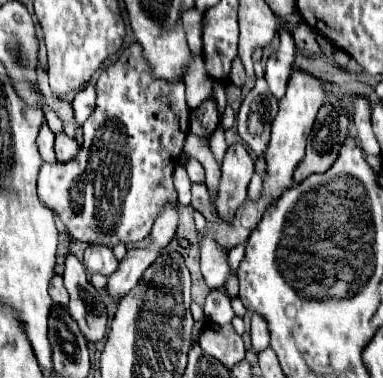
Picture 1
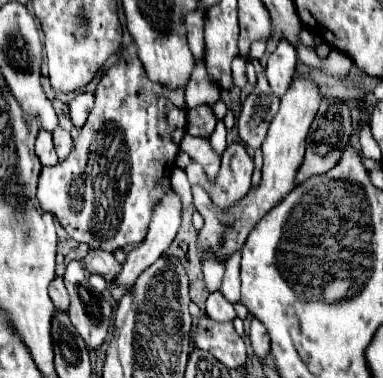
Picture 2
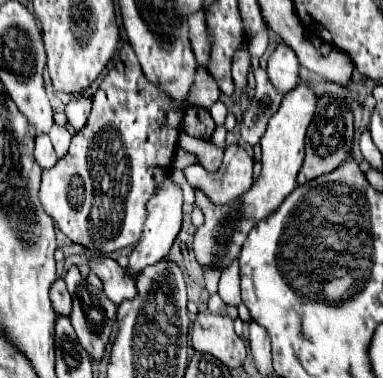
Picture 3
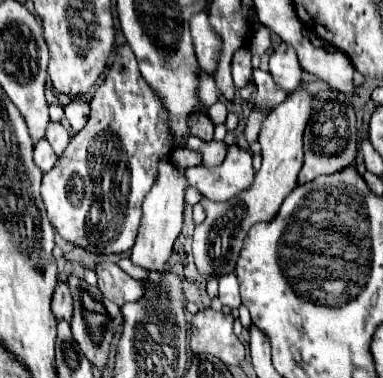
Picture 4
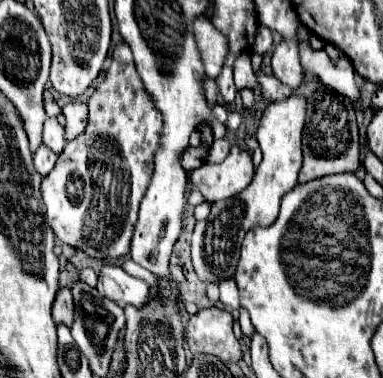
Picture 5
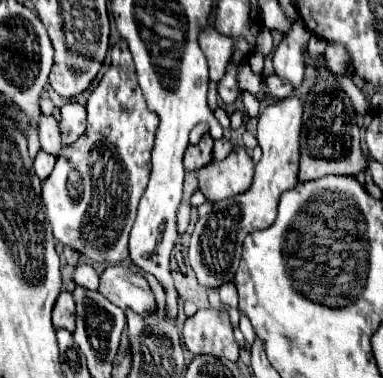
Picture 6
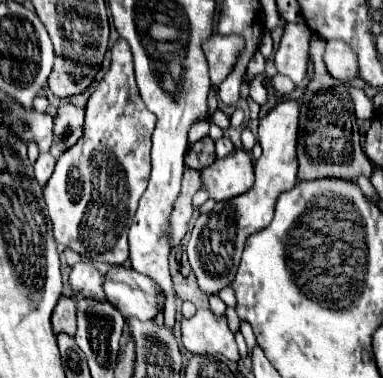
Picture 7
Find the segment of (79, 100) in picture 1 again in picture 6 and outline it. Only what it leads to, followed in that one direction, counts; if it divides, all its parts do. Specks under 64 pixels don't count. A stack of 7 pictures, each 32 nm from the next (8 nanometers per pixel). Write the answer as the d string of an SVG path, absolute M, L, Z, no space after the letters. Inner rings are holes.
M64 104L60 108L60 120L58 120L60 136L62 136L62 148L76 142L84 130L86 130L86 108L80 104Z

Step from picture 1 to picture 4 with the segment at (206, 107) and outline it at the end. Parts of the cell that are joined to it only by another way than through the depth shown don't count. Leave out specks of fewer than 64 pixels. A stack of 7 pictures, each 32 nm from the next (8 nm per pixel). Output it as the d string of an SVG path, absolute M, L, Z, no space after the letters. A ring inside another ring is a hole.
M206 114L192 116L192 134L200 136L204 142L210 142L212 140L212 134L214 134L212 120Z

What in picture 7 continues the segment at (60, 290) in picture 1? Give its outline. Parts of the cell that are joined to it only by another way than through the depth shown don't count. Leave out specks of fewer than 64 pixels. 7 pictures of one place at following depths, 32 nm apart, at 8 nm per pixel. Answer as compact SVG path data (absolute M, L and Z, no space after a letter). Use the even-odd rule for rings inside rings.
M62 296L52 312L52 330L54 334L76 334L76 302L70 296Z

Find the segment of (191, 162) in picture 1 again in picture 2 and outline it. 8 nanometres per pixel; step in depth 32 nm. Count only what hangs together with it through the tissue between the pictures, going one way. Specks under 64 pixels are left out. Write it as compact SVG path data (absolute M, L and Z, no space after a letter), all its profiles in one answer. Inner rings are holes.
M232 144L224 150L222 168L214 180L208 180L204 168L198 166L198 162L192 162L184 168L190 184L202 186L218 208L228 208L246 196L252 186L252 170L254 162L240 144Z

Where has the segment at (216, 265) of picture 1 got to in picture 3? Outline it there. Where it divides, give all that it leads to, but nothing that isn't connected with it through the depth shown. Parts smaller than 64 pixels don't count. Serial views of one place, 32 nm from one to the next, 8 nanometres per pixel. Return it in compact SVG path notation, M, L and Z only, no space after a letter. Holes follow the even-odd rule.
M206 268L204 270L204 278L206 278L206 288L210 294L218 292L218 280L220 280L220 270L218 268Z

